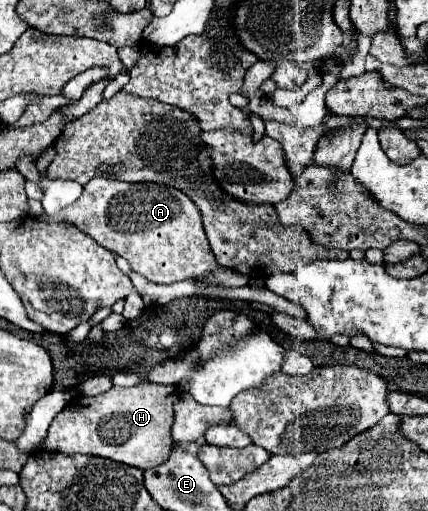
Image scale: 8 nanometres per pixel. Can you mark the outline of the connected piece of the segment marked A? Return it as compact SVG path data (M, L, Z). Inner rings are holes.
M95 177L59 219L69 219L79 231L85 231L109 251L125 257L131 269L151 283L171 285L185 279L203 279L223 269L209 247L199 209L173 187Z

